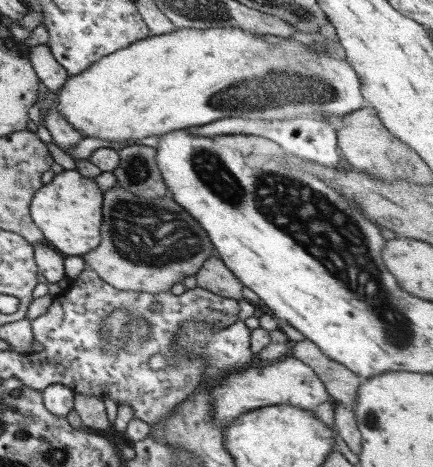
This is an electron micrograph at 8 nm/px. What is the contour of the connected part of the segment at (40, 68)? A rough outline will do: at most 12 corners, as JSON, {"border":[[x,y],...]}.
{"border":[[47,44],[27,55],[40,82],[58,93],[69,76]]}

